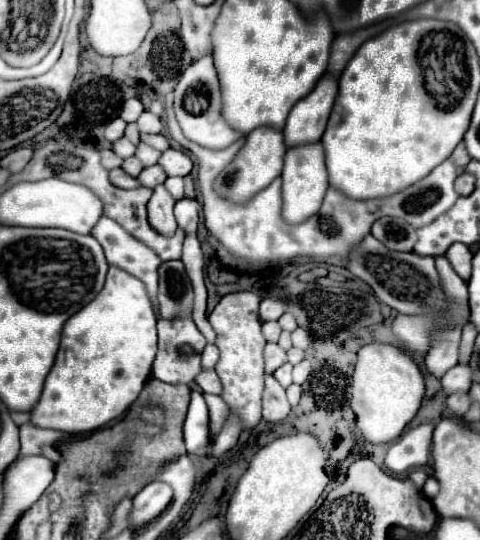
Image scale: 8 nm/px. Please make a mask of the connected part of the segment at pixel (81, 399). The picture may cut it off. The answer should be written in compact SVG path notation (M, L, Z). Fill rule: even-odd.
M109 266L107 282L103 290L97 294L93 302L89 302L77 314L73 314L63 328L61 348L45 380L45 390L39 402L35 404L35 408L31 410L31 424L77 436L77 434L91 434L95 430L101 430L109 422L123 416L127 408L137 400L139 392L143 390L143 384L151 376L151 364L157 354L155 322L157 318L153 312L153 304L149 300L147 288L143 288L143 282L139 282L125 270L119 270L117 266Z

